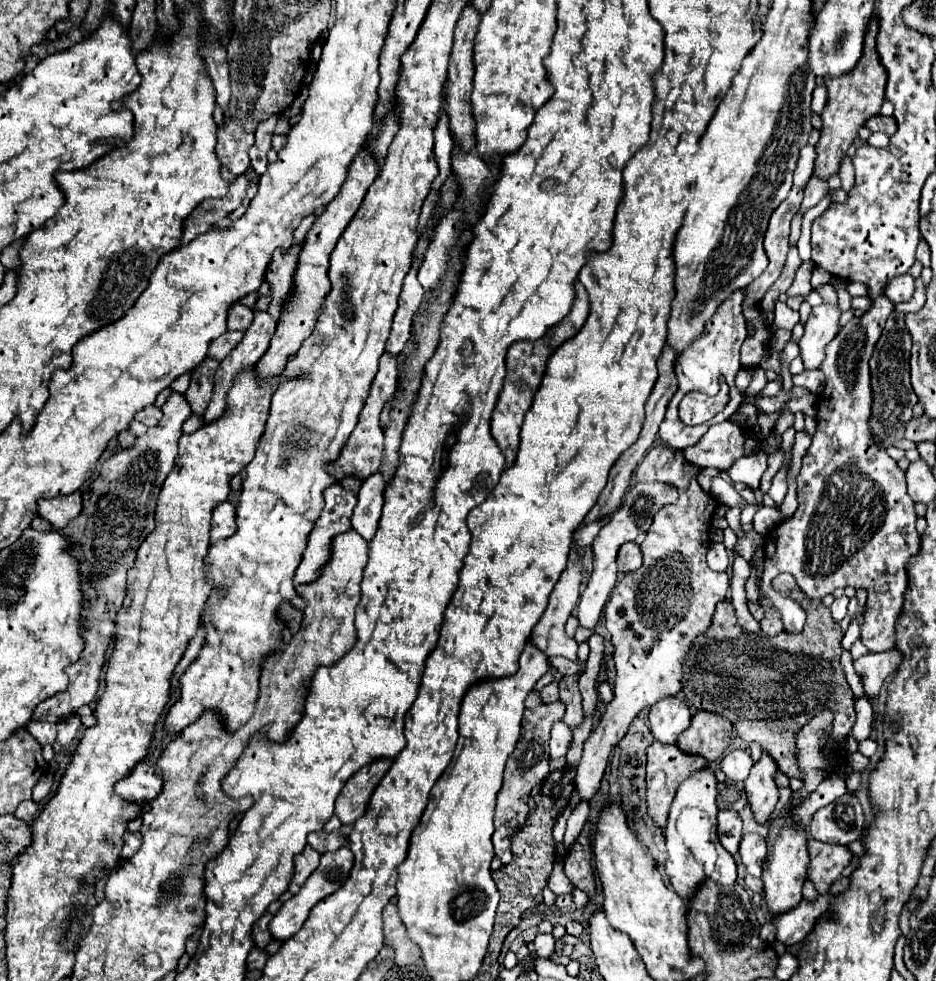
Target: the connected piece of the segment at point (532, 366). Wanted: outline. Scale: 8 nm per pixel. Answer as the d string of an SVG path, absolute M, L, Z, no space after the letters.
M578 280L574 284L574 288L576 288L574 306L572 306L570 314L560 324L556 324L542 340L520 340L520 342L514 342L510 346L510 350L508 350L508 356L506 356L506 370L508 372L506 372L504 388L502 388L500 396L498 396L498 404L496 404L494 414L492 414L492 436L496 438L498 446L502 448L504 456L506 456L506 468L512 466L512 462L516 460L516 452L518 452L518 444L520 444L520 436L518 436L520 434L520 426L524 422L526 410L532 404L534 392L538 390L540 380L544 376L546 360L560 346L560 342L572 338L582 328L582 324L586 322L586 316L588 316L588 292L586 292L586 288Z

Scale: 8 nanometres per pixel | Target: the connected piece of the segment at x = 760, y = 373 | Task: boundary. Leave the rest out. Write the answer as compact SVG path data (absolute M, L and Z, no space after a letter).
M760 367L754 369L752 381L744 392L745 396L748 397L749 402L753 402L756 395L764 389L767 382L768 380L765 371Z

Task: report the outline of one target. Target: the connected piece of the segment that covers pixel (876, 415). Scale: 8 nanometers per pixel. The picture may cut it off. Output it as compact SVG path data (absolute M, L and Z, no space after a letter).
M892 312L886 320L880 340L876 342L874 354L870 358L870 374L872 374L872 416L870 416L870 432L878 446L894 446L894 442L904 438L906 424L912 420L912 408L918 402L912 386L910 386L910 348L912 338L904 324L902 312Z

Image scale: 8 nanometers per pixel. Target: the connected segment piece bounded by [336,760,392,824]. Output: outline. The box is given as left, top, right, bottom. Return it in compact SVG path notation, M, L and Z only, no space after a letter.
M376 760L374 764L366 764L366 768L360 768L344 784L342 792L336 798L336 816L342 824L354 824L362 814L366 814L370 796L390 764L392 760Z

